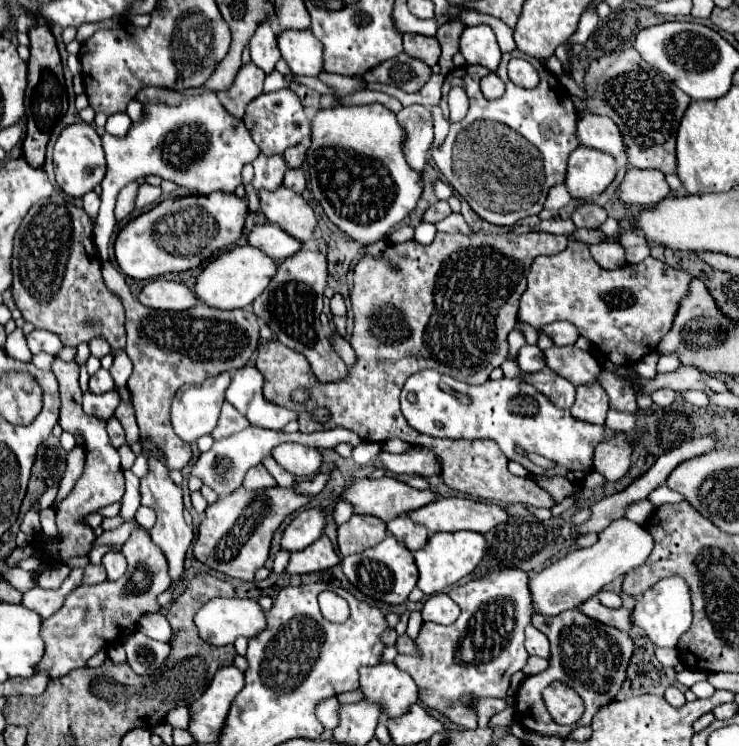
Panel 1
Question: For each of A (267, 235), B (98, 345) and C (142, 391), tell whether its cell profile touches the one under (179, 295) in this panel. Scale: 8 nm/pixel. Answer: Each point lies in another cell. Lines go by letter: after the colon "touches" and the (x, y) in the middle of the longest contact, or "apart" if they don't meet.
A: apart
B: apart
C: touches (165, 310)

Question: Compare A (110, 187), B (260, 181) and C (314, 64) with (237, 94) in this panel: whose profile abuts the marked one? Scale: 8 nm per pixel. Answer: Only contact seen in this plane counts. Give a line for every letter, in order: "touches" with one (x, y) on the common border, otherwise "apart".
A: touches (225, 107)
B: apart
C: apart

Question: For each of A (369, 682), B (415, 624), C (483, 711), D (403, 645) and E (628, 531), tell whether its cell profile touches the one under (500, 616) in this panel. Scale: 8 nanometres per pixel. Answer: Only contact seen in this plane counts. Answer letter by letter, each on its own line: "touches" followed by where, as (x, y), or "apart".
A: touches (409, 676)
B: touches (419, 630)
C: touches (492, 697)
D: touches (411, 655)
E: touches (529, 593)

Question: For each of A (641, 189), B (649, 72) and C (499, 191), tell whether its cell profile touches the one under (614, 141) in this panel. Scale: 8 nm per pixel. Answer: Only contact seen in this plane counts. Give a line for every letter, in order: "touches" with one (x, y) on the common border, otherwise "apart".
A: apart
B: touches (613, 122)
C: touches (574, 129)

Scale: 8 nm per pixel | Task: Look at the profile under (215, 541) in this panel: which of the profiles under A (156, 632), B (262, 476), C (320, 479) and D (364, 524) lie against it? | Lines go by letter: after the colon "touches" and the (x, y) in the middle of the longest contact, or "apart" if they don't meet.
A: apart
B: touches (258, 488)
C: touches (301, 492)
D: apart

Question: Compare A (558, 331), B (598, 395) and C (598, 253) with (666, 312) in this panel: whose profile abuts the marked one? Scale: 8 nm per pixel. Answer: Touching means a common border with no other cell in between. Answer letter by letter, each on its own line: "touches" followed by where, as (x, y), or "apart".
A: touches (562, 321)
B: apart
C: touches (602, 266)

